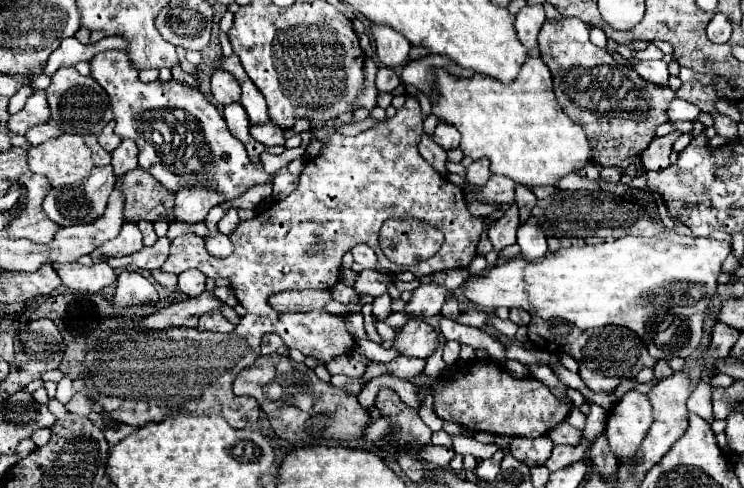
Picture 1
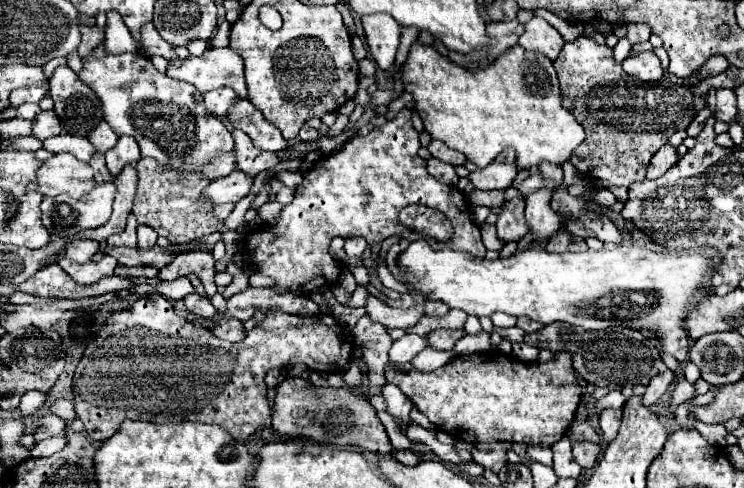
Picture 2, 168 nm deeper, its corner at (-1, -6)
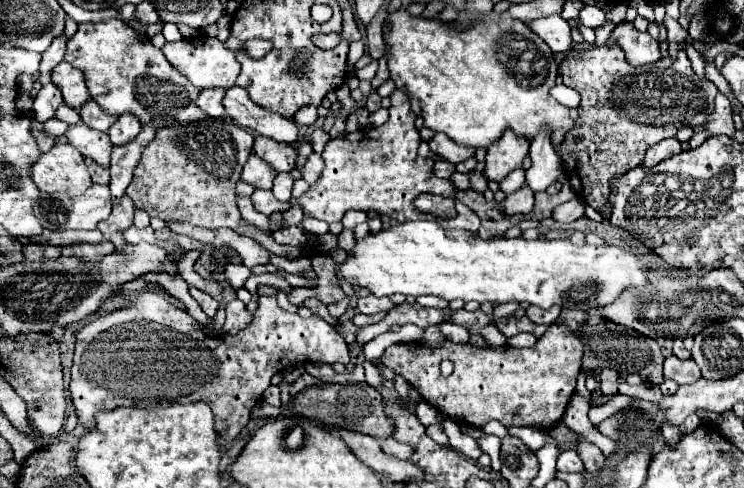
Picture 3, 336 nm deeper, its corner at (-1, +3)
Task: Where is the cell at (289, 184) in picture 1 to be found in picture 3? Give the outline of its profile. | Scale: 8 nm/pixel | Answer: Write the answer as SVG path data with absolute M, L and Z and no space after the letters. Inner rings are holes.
M279 174L273 182L273 194L279 202L287 202L291 198L291 188L293 188L293 178L289 174Z

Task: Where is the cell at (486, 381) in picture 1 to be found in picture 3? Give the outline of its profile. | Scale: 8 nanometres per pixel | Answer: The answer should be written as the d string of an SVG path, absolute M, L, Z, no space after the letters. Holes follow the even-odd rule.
M551 324L547 332L537 340L531 348L513 348L513 346L471 346L467 344L455 344L451 340L445 340L439 348L429 348L419 342L411 344L393 344L385 350L381 356L383 364L391 368L395 374L403 376L421 396L425 402L429 402L439 414L445 418L473 428L483 428L487 422L497 420L505 428L511 426L529 426L529 428L551 428L555 426L561 416L565 414L565 408L575 394L577 376L581 372L581 356L583 356L583 344L573 336L573 332L561 324ZM449 358L455 364L455 370L451 376L443 376L439 372L441 360Z

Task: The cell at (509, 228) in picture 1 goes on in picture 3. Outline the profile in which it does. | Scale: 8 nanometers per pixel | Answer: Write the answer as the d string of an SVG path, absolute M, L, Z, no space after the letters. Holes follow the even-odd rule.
M525 184L521 186L517 192L509 194L505 200L503 200L503 210L507 216L515 216L515 214L531 214L533 210L533 192L531 188Z

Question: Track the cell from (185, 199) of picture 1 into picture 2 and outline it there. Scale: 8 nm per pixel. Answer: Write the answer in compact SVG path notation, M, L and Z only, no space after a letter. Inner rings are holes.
M233 171L229 177L225 179L217 179L213 181L205 195L201 197L203 201L209 199L209 203L213 205L221 205L221 203L237 203L239 199L247 197L251 193L253 187L253 179L251 175L245 175L243 171Z

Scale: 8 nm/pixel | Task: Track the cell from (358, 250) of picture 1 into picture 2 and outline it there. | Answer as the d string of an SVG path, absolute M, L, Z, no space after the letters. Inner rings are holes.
M347 237L345 239L345 253L347 257L361 257L365 251L367 243L363 237Z

